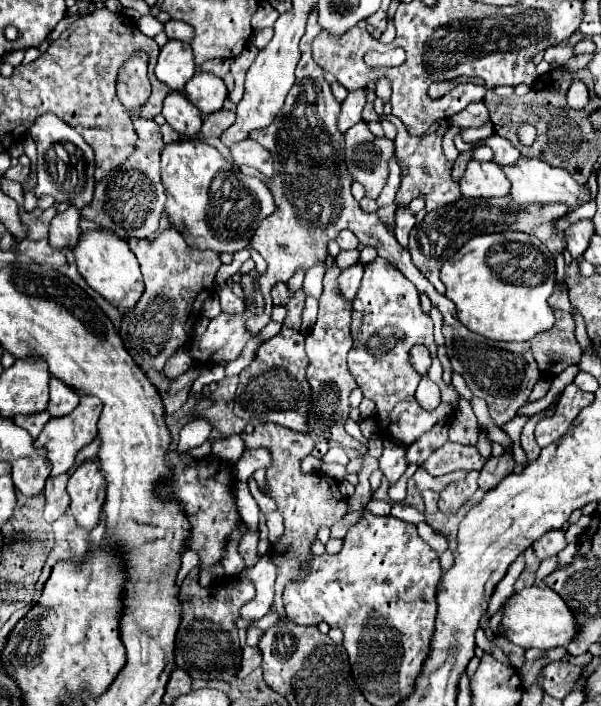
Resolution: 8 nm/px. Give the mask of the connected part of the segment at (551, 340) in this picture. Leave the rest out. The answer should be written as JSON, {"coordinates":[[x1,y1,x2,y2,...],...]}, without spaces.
{"coordinates":[[556,309,554,317,554,327,530,341,530,351,538,363,538,369,542,375,548,377,556,377,568,365,580,363,582,355,582,349,575,337,573,316]]}

